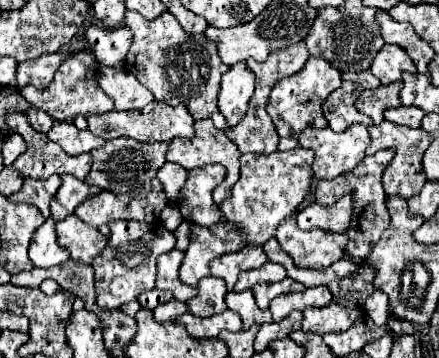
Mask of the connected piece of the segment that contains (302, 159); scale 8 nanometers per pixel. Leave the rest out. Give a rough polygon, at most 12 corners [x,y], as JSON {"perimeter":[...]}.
{"perimeter":[[313,152],[243,154],[221,222],[191,226],[187,286],[263,246],[311,186]]}

